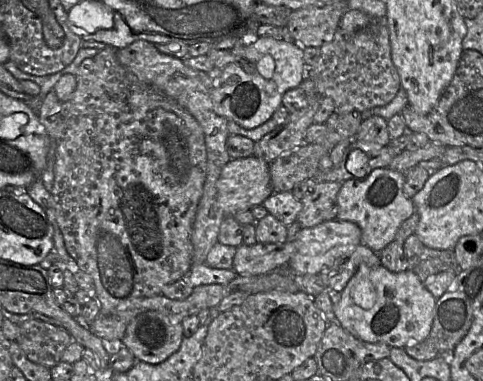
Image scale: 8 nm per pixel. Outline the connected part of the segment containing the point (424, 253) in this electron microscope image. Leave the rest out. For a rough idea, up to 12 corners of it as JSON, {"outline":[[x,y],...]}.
{"outline":[[417,235],[403,244],[409,270],[424,283],[458,272],[453,250],[425,246]]}

